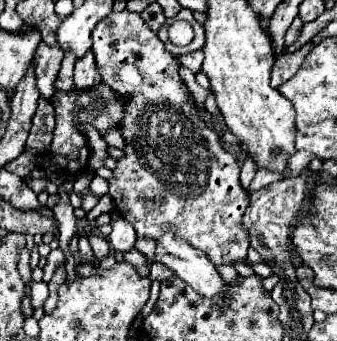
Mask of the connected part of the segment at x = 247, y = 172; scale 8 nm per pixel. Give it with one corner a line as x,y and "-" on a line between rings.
248,158
248,160
244,162
242,170
240,170
240,184
242,184
242,188
244,188
244,190
250,186
250,182
252,182
252,178
254,178
254,174
256,174
256,164
252,164
252,160

